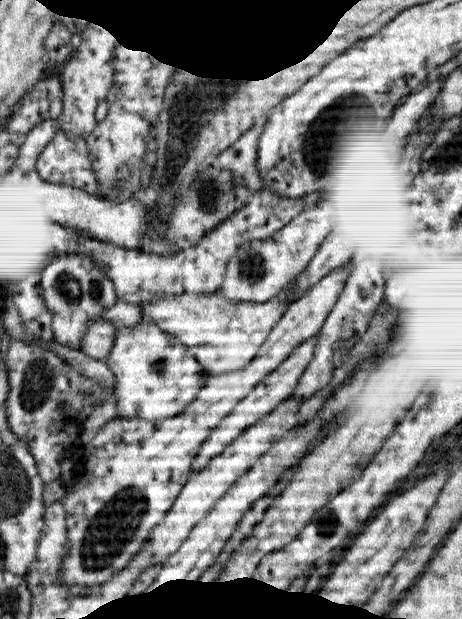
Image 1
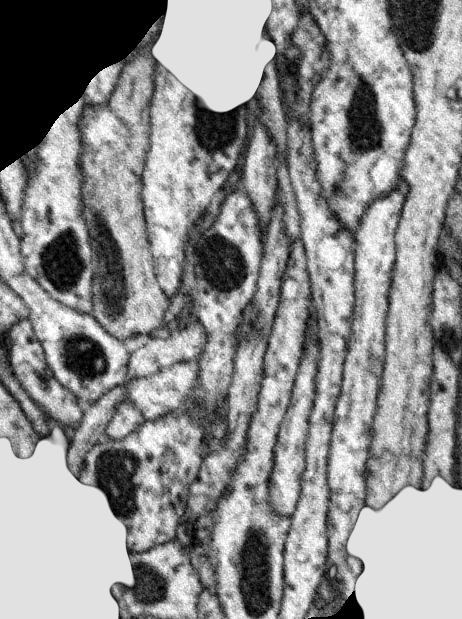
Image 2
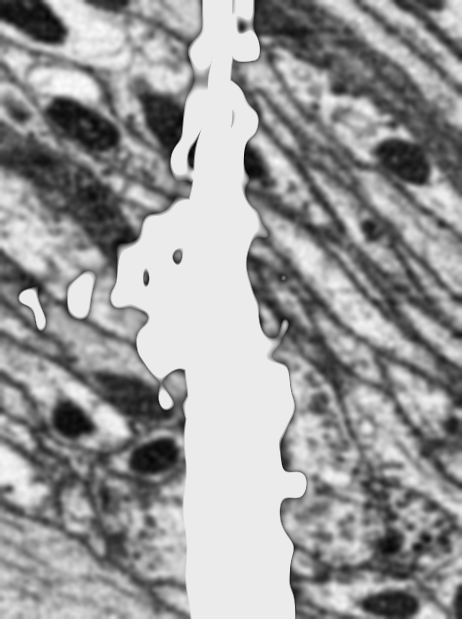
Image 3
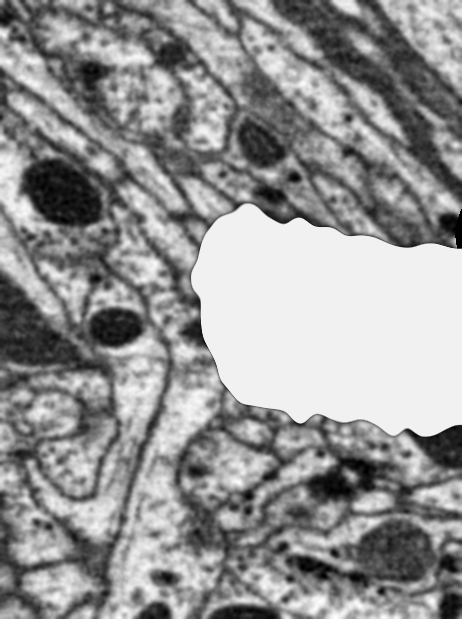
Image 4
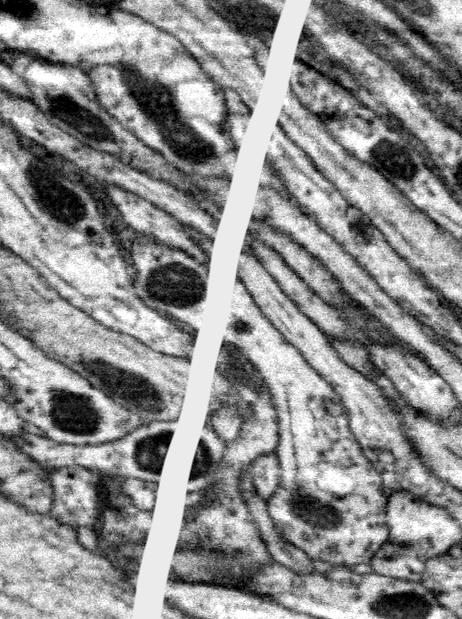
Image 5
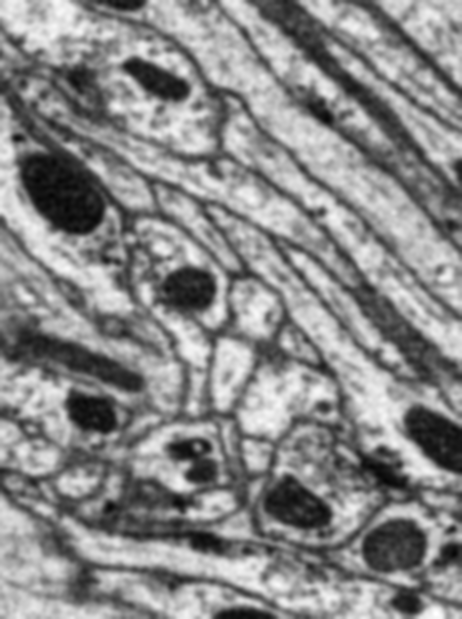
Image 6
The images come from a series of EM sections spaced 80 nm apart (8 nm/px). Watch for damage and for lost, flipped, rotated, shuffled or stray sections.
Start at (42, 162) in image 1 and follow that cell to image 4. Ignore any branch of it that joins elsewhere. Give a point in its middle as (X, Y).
(74, 464)

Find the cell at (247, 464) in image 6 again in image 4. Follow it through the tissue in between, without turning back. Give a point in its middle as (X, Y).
(248, 430)

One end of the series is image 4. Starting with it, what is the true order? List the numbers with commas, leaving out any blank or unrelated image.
4, 1, 6, 2, 5, 3

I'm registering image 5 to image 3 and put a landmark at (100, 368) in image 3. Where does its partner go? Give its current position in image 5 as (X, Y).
(105, 364)

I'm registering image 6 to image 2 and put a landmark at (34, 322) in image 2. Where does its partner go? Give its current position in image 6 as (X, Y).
(121, 473)

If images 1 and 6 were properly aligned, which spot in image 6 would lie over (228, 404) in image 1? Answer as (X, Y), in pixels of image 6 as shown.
(325, 317)

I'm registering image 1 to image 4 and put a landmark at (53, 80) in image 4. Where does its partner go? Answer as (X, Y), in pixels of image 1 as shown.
(451, 120)

